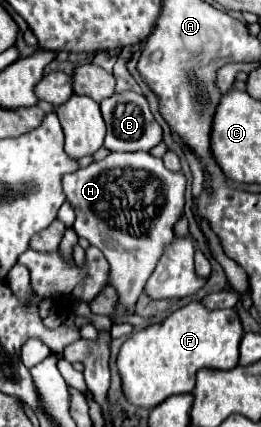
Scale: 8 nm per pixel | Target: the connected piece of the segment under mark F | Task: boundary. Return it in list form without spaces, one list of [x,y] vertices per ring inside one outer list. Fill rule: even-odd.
[[[193,300],[187,306],[171,312],[163,322],[153,324],[121,346],[117,368],[123,380],[123,392],[135,406],[155,408],[175,394],[185,394],[195,388],[195,374],[201,368],[235,368],[239,362],[239,342],[243,326],[235,310],[207,310]]]

